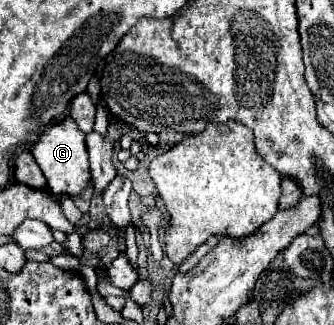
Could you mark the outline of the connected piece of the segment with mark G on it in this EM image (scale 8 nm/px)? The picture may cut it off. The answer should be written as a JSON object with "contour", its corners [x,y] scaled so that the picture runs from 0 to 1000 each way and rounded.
{"contour":[[[204,357],[186,375],[150,388],[108,449],[96,455],[96,474],[126,517],[144,578],[162,597],[204,597],[204,603],[234,603],[251,578],[275,566],[275,535],[269,535],[269,498],[263,498],[263,455],[257,455],[257,412],[228,388],[228,375]]]}

